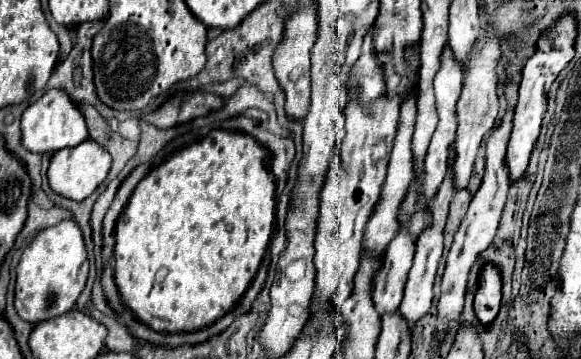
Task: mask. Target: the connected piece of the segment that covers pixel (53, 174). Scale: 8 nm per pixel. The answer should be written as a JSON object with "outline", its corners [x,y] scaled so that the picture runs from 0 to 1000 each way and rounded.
{"outline":[[[150,387],[139,404],[126,409],[126,415],[105,415],[102,426],[95,426],[88,437],[88,460],[84,460],[84,476],[81,476],[84,521],[95,538],[102,538],[105,549],[115,549],[115,554],[126,554],[126,560],[143,560],[184,493],[188,465],[191,465],[188,426],[174,404],[167,404],[164,393]]]}

